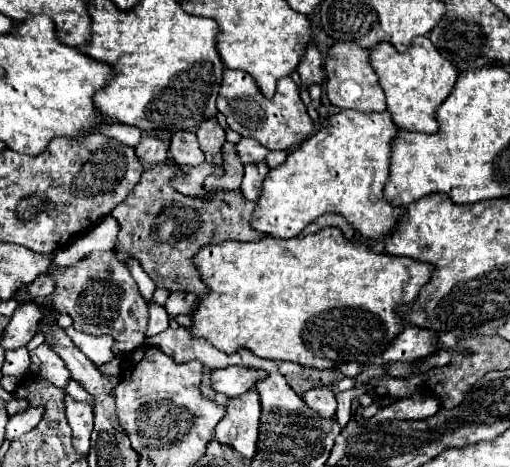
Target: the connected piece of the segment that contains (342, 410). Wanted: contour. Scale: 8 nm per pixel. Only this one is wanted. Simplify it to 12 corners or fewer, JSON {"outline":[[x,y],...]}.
{"outline":[[370,384],[337,394],[337,423],[341,429],[351,419],[351,399],[372,396]]}

